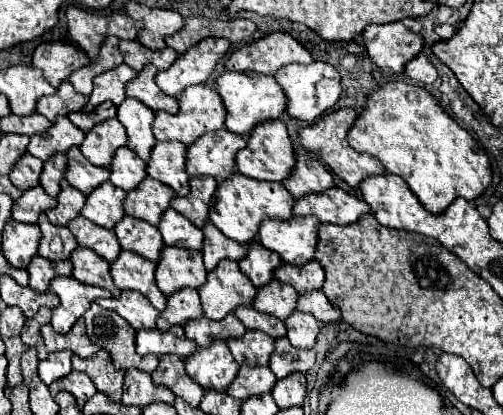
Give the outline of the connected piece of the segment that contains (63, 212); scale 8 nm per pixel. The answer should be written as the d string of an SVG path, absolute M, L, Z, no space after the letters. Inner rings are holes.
M62 179L62 191L58 195L58 205L56 209L46 211L46 217L50 219L52 225L66 227L74 217L80 215L84 203L86 203L86 195L82 195L66 179Z

